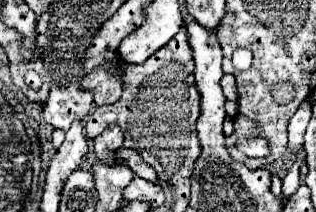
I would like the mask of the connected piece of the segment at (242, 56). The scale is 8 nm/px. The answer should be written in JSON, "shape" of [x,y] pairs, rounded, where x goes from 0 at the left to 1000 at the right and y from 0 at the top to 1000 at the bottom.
{"shape":[[[763,226],[763,236],[750,236],[744,255],[737,255],[737,311],[750,321],[750,330],[782,330],[788,311],[794,311],[794,283],[801,283],[801,264],[794,264],[794,245],[788,236],[775,236],[775,226]]]}

